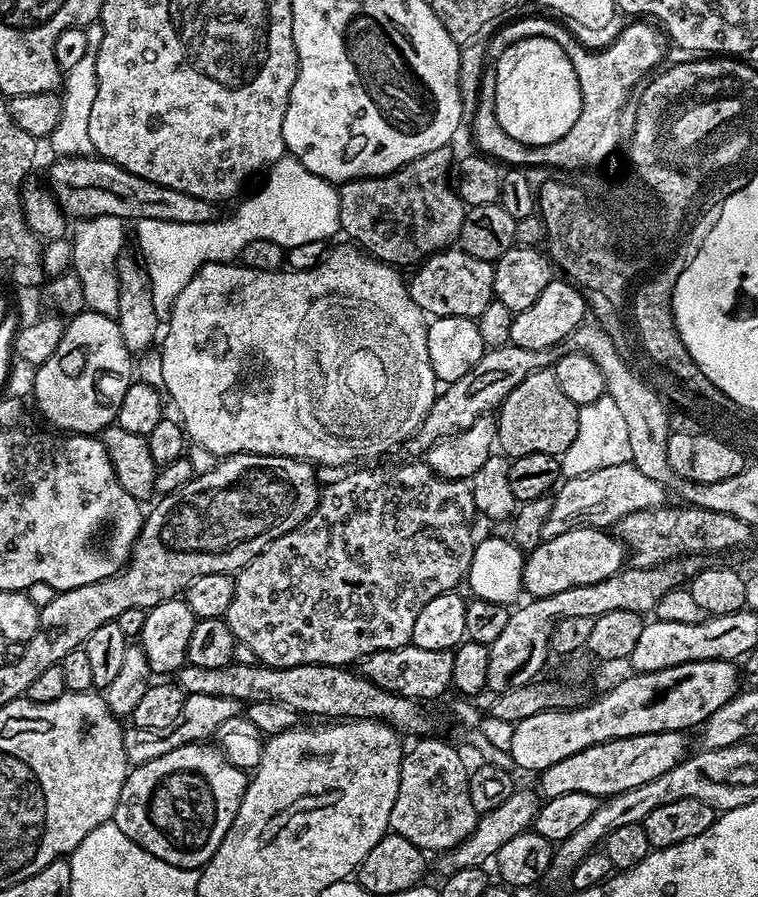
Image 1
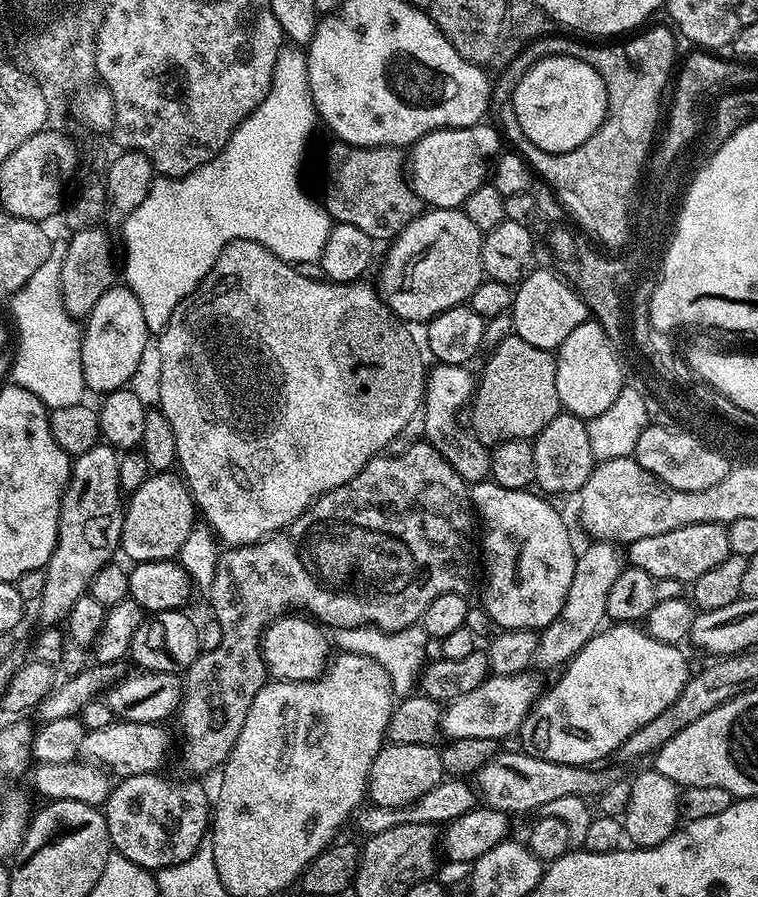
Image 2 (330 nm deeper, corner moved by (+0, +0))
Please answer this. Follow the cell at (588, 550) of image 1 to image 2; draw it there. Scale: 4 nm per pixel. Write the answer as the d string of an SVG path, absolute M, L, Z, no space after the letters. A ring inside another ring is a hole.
M698 522L682 526L678 530L666 530L666 534L654 534L650 538L638 538L631 541L626 550L626 560L633 568L641 568L649 574L662 578L674 578L691 582L702 578L706 570L718 566L732 552L728 530L725 525Z

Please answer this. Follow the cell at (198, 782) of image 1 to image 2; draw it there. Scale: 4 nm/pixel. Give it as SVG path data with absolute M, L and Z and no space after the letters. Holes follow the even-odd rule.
M149 774L146 776L125 776L119 781L120 785L113 787L108 793L108 799L102 805L104 814L104 821L108 827L108 838L111 847L115 849L119 855L130 858L130 862L134 862L139 868L147 868L149 870L159 870L162 868L169 868L178 862L186 862L186 858L193 856L195 852L201 851L203 842L206 840L206 833L210 828L210 796L208 800L208 792L203 788L203 783L197 782L192 778L180 778L184 780L167 780L164 774Z

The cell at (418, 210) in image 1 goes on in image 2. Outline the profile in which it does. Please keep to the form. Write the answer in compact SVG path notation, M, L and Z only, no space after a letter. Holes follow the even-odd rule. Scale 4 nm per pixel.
M332 142L324 156L324 176L324 211L337 224L358 226L358 230L374 242L395 240L398 233L420 217L422 205L406 175L405 153L399 148L359 148L353 144Z

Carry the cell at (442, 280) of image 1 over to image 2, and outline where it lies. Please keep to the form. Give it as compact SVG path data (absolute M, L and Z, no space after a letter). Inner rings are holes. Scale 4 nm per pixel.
M434 208L421 211L420 217L391 241L379 291L392 315L401 321L427 322L433 316L471 301L474 290L485 279L482 266L482 233L460 208Z

